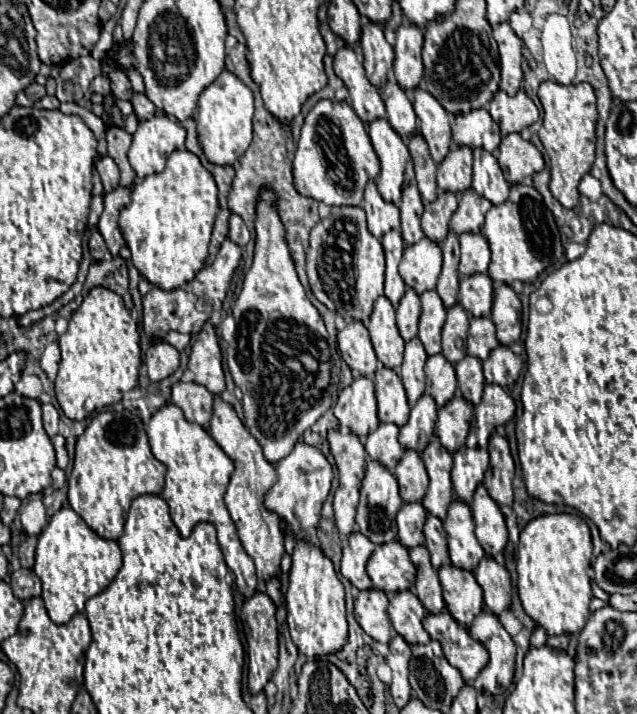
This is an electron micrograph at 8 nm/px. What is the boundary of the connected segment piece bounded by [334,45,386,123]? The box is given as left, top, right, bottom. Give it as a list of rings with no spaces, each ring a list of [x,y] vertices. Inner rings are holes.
[[[344,45],[344,49],[340,49],[334,57],[334,71],[350,91],[352,107],[364,123],[386,117],[384,101],[378,89],[368,81],[362,67],[362,53],[358,49]]]

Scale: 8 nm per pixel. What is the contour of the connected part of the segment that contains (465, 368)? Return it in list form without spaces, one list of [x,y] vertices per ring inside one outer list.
[[[466,355],[456,367],[456,377],[458,377],[458,391],[460,395],[472,403],[478,405],[482,391],[484,391],[484,377],[482,377],[482,361],[478,361],[472,355]]]

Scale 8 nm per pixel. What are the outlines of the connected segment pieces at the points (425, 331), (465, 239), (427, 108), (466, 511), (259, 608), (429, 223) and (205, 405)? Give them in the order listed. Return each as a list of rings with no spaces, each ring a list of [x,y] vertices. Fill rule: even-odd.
[[[436,291],[422,293],[420,301],[422,301],[422,315],[420,315],[418,339],[422,341],[428,355],[438,355],[442,351],[440,335],[442,335],[442,325],[446,321],[446,309]]]
[[[464,233],[458,237],[460,239],[460,273],[464,277],[476,275],[476,273],[486,273],[488,263],[490,263],[490,249],[486,239],[480,233]]]
[[[416,89],[412,93],[412,101],[414,101],[416,117],[420,121],[420,135],[424,137],[432,159],[440,163],[452,145],[448,113],[424,89]]]
[[[458,499],[452,501],[444,519],[444,529],[452,565],[464,571],[474,571],[486,555],[474,535],[474,519],[470,507]]]
[[[256,593],[242,607],[244,635],[248,641],[248,691],[258,695],[264,685],[272,679],[272,673],[278,667],[278,629],[276,629],[276,607],[266,593]]]
[[[440,191],[434,203],[424,203],[424,215],[422,215],[424,235],[430,241],[442,245],[450,231],[450,219],[456,209],[458,209],[458,197],[454,193]]]
[[[178,381],[172,385],[172,401],[184,411],[184,417],[188,421],[198,423],[204,429],[208,429],[212,393],[204,385]]]

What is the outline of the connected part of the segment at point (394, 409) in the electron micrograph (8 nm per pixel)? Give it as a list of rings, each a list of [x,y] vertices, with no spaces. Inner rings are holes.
[[[378,367],[374,375],[376,399],[378,399],[378,417],[382,423],[394,423],[398,427],[406,425],[410,407],[406,399],[406,391],[396,371]]]

